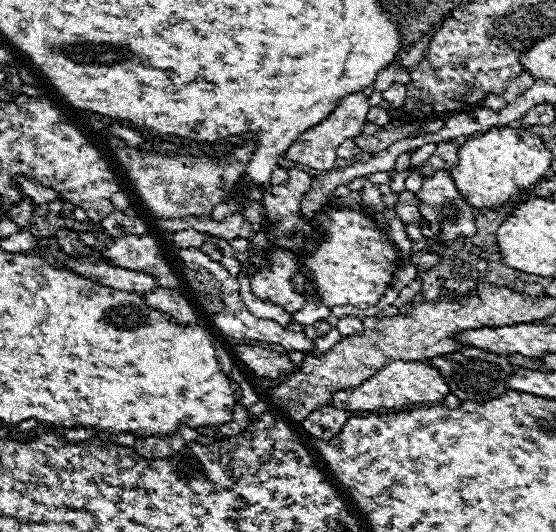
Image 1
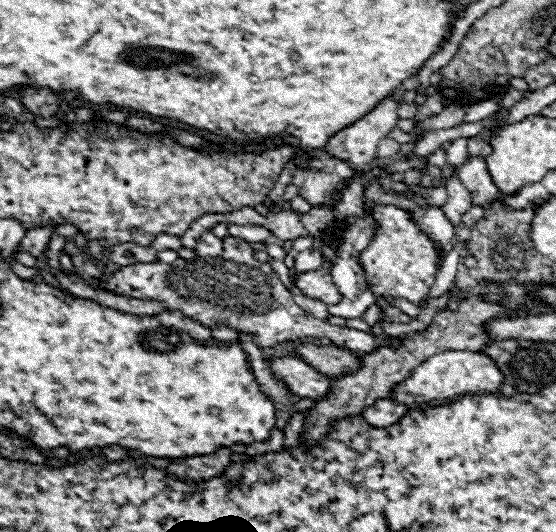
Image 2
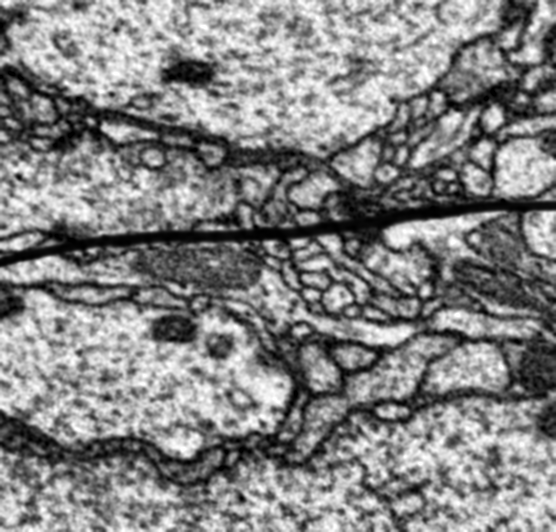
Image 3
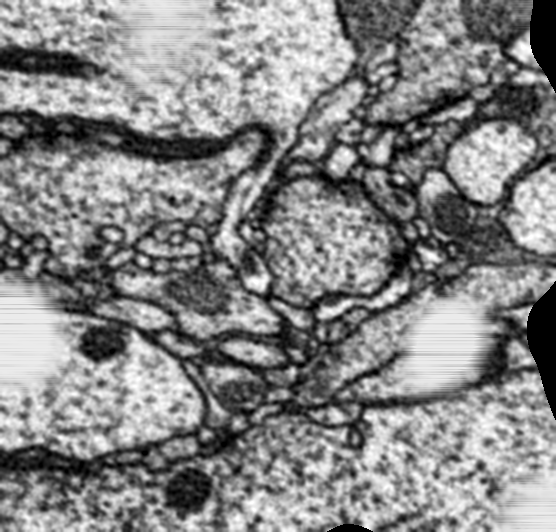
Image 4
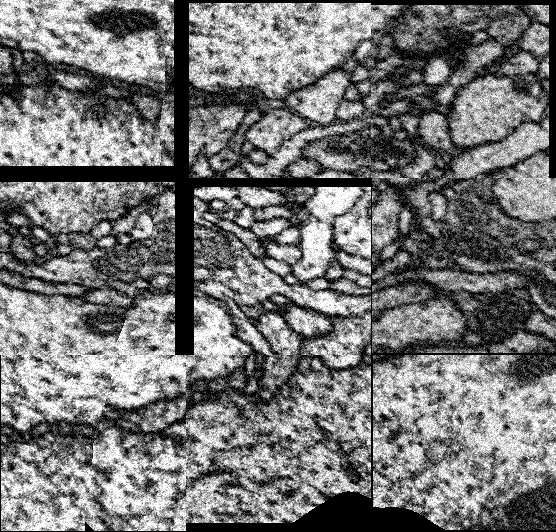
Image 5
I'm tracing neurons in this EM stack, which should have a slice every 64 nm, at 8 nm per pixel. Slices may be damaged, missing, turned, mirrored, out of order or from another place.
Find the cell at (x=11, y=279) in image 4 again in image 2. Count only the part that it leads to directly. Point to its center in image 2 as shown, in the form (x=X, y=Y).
(x=25, y=273)

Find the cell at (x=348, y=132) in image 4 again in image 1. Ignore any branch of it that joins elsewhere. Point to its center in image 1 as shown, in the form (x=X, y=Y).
(x=348, y=150)

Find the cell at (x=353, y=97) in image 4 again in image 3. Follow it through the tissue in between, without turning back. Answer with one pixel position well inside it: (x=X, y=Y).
(x=357, y=165)

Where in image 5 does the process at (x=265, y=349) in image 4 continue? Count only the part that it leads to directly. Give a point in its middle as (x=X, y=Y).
(x=309, y=325)

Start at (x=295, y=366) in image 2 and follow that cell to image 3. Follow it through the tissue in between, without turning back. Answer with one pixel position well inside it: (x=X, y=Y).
(x=322, y=375)

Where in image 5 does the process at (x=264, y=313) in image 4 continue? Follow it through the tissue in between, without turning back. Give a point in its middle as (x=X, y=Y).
(x=170, y=244)

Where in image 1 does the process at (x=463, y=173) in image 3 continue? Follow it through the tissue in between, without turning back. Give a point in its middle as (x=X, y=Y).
(x=439, y=202)

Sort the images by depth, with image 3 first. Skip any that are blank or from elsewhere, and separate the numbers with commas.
3, 5, 2, 1, 4

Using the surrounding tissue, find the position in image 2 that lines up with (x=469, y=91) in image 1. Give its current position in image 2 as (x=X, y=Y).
(x=500, y=81)

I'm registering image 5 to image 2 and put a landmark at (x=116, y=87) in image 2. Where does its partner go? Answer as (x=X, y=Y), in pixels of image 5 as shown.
(x=71, y=50)

